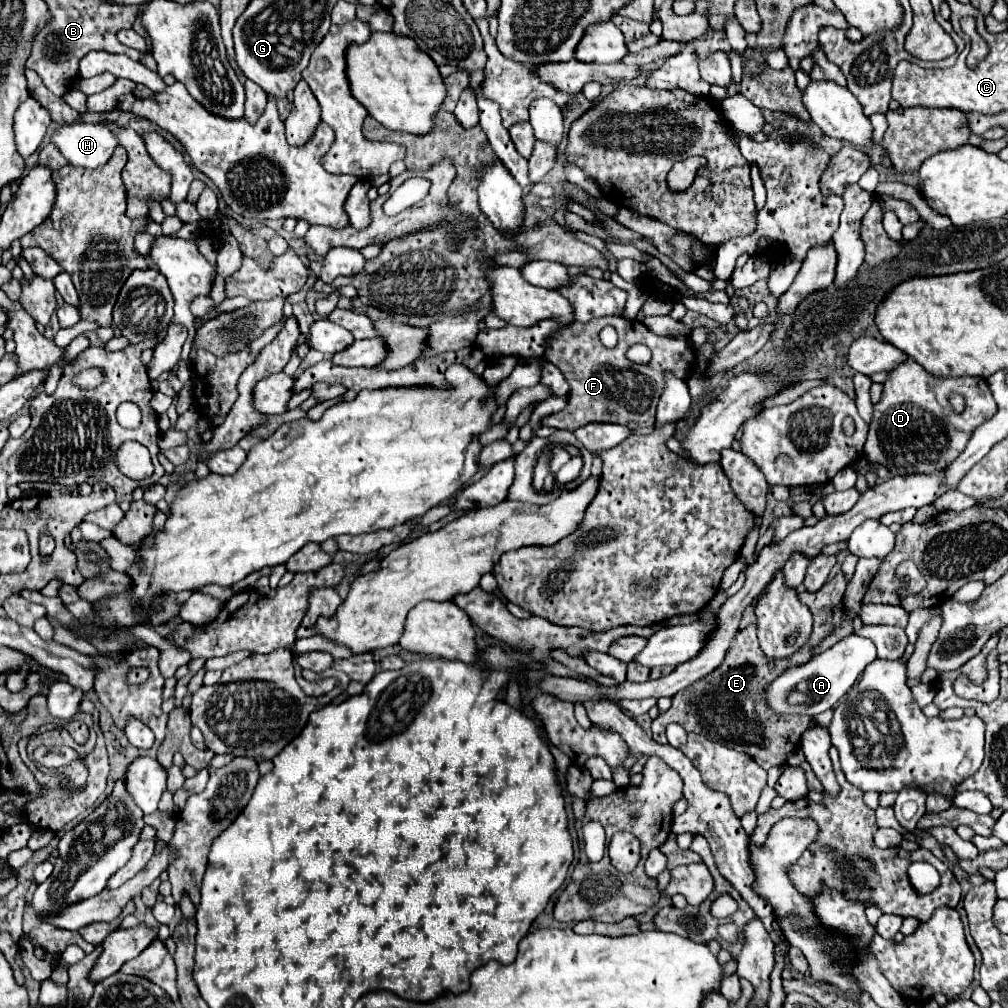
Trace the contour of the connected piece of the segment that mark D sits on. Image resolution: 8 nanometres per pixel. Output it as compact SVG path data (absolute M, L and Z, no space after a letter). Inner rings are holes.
M914 359L898 365L890 371L880 401L874 405L864 455L868 461L878 463L890 471L890 475L916 475L934 473L946 469L966 447L972 431L994 415L994 397L986 379L956 377L940 379L932 377ZM950 393L964 397L966 409L954 413L950 405Z

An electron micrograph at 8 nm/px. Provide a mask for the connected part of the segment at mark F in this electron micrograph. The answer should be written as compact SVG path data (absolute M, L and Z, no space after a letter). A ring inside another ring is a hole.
M602 317L592 319L588 323L570 323L570 327L564 327L560 333L552 337L554 339L550 339L550 347L546 349L544 357L550 363L554 363L568 379L570 401L564 411L542 419L542 425L548 427L572 431L586 423L600 421L600 423L620 423L624 427L630 427L630 431L646 431L654 425L656 405L658 397L662 395L666 373L686 377L688 369L696 367L694 347L686 333L660 337L652 333L646 325L642 325L638 319L630 321L624 317ZM606 325L612 325L618 333L618 343L612 349L604 347L598 337L598 333ZM636 343L642 343L652 351L650 363L640 365L632 363L626 357L626 351Z

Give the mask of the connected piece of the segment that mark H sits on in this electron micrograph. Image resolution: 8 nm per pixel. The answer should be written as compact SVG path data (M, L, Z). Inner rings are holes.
M64 125L54 129L50 139L58 151L68 159L74 167L96 169L104 165L118 145L114 133L102 125Z

